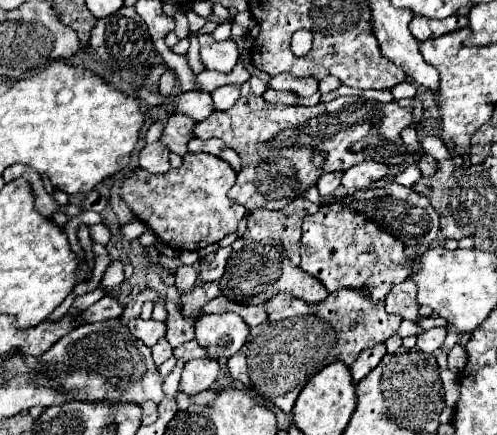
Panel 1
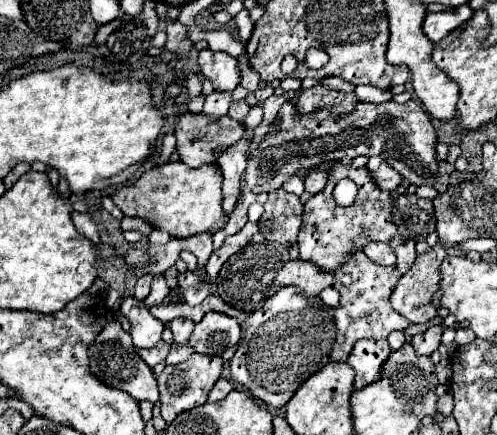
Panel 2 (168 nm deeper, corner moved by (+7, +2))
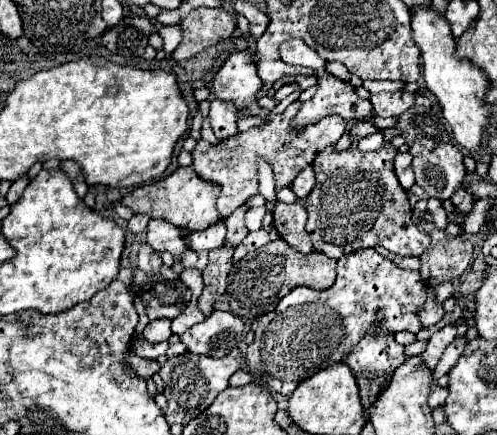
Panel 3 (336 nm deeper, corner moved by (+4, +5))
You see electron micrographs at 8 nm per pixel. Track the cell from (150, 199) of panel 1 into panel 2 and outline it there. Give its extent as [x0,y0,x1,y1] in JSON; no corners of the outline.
[112,162,228,238]

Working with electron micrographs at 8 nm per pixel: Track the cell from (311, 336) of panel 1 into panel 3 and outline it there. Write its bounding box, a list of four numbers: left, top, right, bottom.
[245,247,425,395]

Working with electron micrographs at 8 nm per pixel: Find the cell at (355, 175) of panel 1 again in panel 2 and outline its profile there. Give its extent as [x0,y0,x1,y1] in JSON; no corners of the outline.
[366,156,402,192]

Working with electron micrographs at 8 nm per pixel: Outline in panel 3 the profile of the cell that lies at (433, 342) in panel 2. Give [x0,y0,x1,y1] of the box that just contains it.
[421,325,457,369]

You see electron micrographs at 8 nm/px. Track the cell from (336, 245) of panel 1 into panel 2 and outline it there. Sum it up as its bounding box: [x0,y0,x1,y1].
[298,166,416,272]

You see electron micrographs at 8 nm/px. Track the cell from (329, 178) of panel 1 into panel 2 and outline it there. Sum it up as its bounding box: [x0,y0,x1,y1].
[304,170,326,194]

